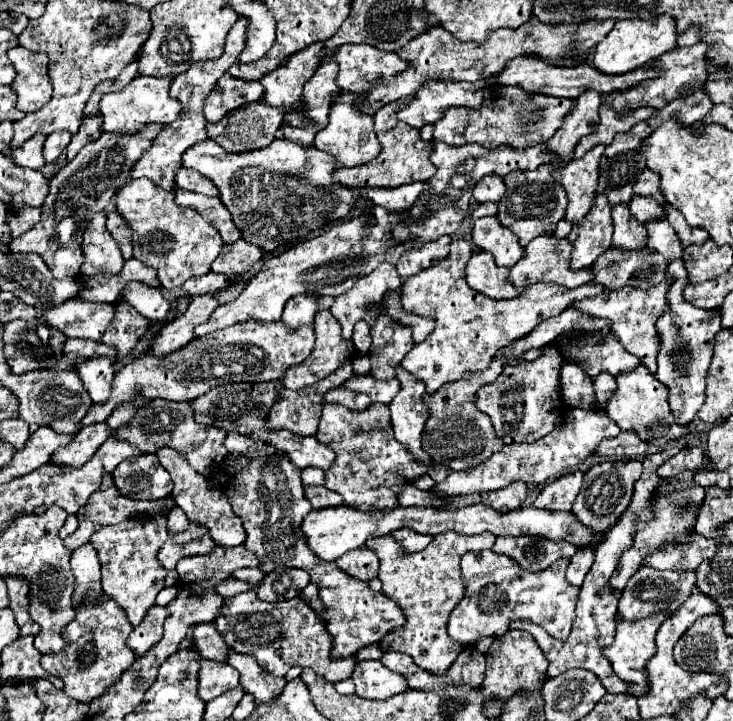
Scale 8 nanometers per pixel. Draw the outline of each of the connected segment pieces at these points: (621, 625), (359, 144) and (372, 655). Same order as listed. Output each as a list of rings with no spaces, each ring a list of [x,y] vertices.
[[[657,613],[657,617],[645,617],[645,621],[619,621],[617,623],[617,635],[613,645],[603,649],[603,655],[611,661],[613,671],[619,679],[633,683],[629,689],[631,695],[643,695],[647,691],[647,673],[645,673],[645,661],[655,655],[655,633],[667,621],[673,613]]]
[[[345,93],[341,99],[337,99],[331,105],[327,127],[315,135],[315,147],[333,155],[339,167],[357,167],[361,163],[375,159],[381,151],[381,145],[379,145],[375,131],[373,131],[373,117],[363,115],[355,107],[355,101],[357,101],[355,93]]]
[[[369,645],[369,647],[365,647],[357,653],[357,661],[361,661],[361,659],[381,659],[381,655],[383,655],[383,649],[379,645]]]

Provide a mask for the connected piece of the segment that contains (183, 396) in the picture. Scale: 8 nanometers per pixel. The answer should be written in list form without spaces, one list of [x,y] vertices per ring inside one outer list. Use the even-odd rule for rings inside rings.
[[[249,319],[239,325],[221,329],[209,337],[193,339],[163,359],[157,359],[153,353],[145,351],[115,373],[109,401],[105,401],[105,405],[91,405],[81,427],[105,421],[105,417],[109,417],[117,405],[135,401],[137,395],[145,399],[163,397],[169,401],[193,401],[223,383],[259,383],[281,379],[287,367],[303,363],[309,357],[313,343],[313,325],[301,325],[295,331],[289,331],[281,321]]]

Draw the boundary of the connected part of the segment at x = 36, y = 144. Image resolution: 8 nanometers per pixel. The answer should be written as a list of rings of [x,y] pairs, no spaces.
[[[37,133],[35,137],[27,139],[27,141],[25,141],[21,147],[13,149],[11,159],[15,161],[15,165],[25,167],[25,169],[41,169],[41,167],[45,165],[43,155],[41,155],[43,143],[45,143],[45,135]]]

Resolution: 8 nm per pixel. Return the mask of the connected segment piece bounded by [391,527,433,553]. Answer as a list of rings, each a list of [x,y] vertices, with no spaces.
[[[407,527],[393,531],[391,537],[393,537],[405,551],[409,551],[409,553],[415,553],[415,551],[425,549],[425,547],[429,545],[429,541],[433,539],[431,535],[421,535],[421,533],[415,533],[413,529],[407,529]]]

